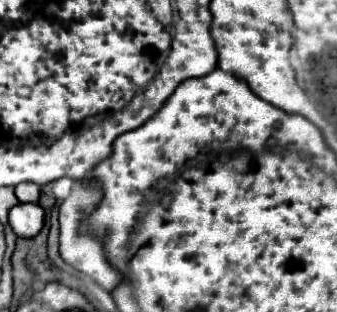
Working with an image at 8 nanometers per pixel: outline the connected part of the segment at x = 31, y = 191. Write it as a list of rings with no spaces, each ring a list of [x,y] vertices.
[[[19,184],[19,186],[15,186],[15,192],[21,202],[37,202],[39,200],[39,186],[35,186],[35,184]]]

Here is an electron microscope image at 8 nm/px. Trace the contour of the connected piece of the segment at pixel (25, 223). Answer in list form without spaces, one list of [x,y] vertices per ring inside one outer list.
[[[17,204],[9,212],[9,224],[19,238],[33,238],[43,228],[43,208],[39,204]]]

